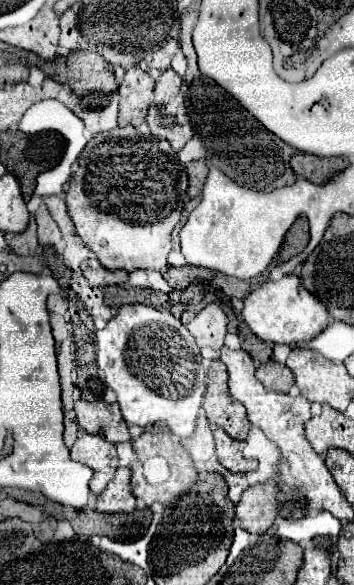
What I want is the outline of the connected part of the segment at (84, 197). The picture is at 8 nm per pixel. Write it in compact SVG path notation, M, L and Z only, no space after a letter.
M127 125L99 133L85 145L79 155L79 167L67 185L67 211L75 223L77 235L109 271L165 271L171 251L171 231L179 223L185 189L187 173L175 153L165 153L159 139L143 137L133 125Z

